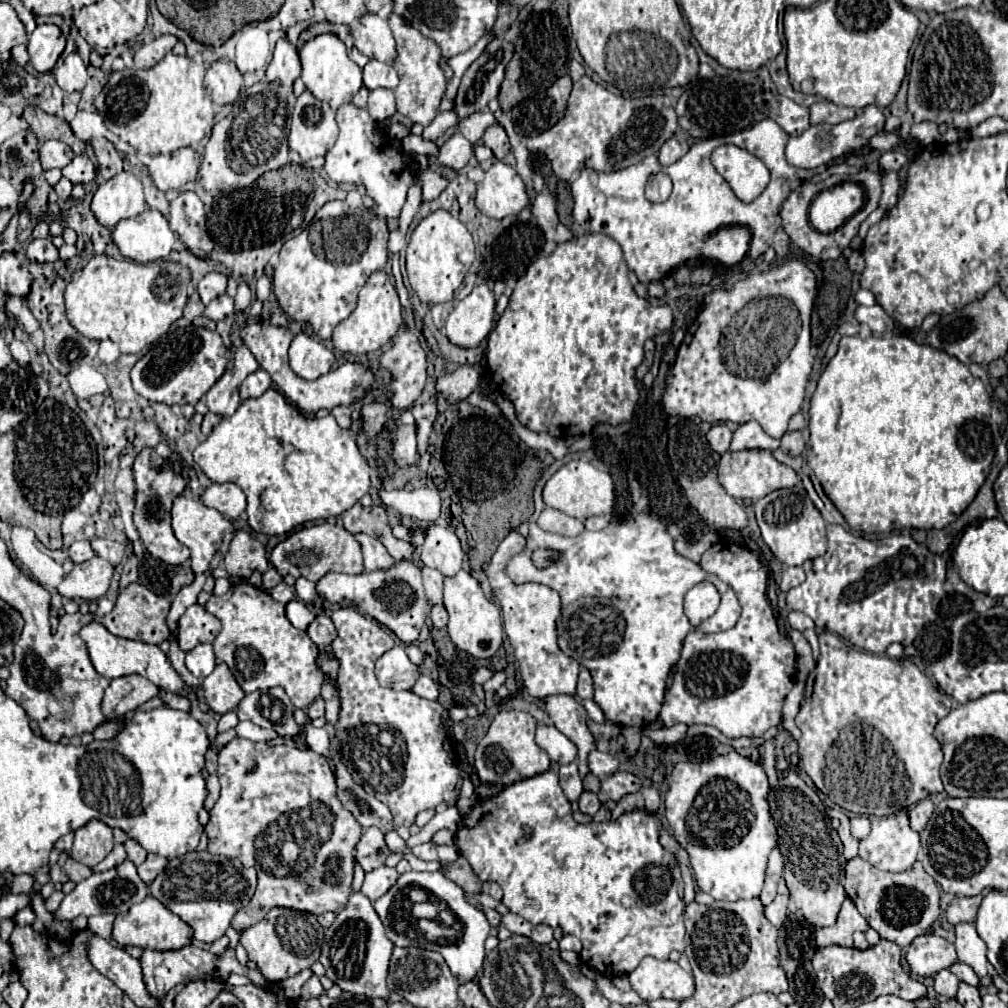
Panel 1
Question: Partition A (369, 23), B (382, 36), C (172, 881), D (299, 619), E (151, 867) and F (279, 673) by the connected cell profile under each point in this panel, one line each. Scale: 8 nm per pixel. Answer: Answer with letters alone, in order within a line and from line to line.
A B
C
D
E
F

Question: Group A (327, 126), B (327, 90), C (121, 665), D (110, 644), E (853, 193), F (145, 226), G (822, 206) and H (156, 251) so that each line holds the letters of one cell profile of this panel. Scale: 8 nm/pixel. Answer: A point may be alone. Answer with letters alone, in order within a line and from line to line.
A
B
C D
E G
F H

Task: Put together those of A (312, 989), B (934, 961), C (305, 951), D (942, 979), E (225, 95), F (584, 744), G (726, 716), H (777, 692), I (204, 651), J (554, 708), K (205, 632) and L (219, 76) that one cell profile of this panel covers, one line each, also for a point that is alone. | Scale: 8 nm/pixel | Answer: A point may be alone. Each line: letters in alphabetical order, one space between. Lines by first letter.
A
B
C
D
E L
F J
G H
I
K

